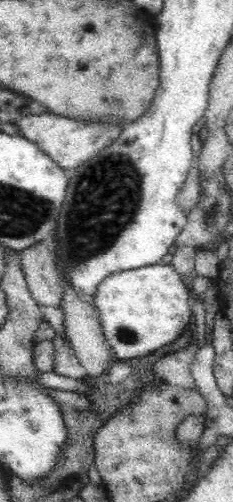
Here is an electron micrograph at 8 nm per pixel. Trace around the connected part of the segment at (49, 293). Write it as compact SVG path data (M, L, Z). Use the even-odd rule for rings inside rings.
M43 240L39 244L35 242L35 246L20 251L21 267L33 300L39 306L64 307L67 304L64 287L54 263L50 240Z

